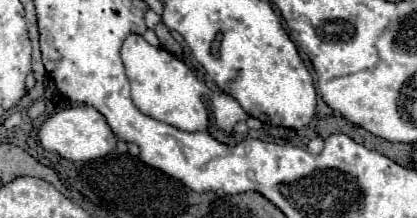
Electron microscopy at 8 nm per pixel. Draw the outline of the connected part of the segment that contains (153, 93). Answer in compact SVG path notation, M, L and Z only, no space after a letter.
M130 34L122 44L122 60L130 80L132 102L142 114L186 132L200 132L209 127L208 114L214 114L212 96L220 93L213 92L198 80L180 58L162 46L148 44L140 34Z

